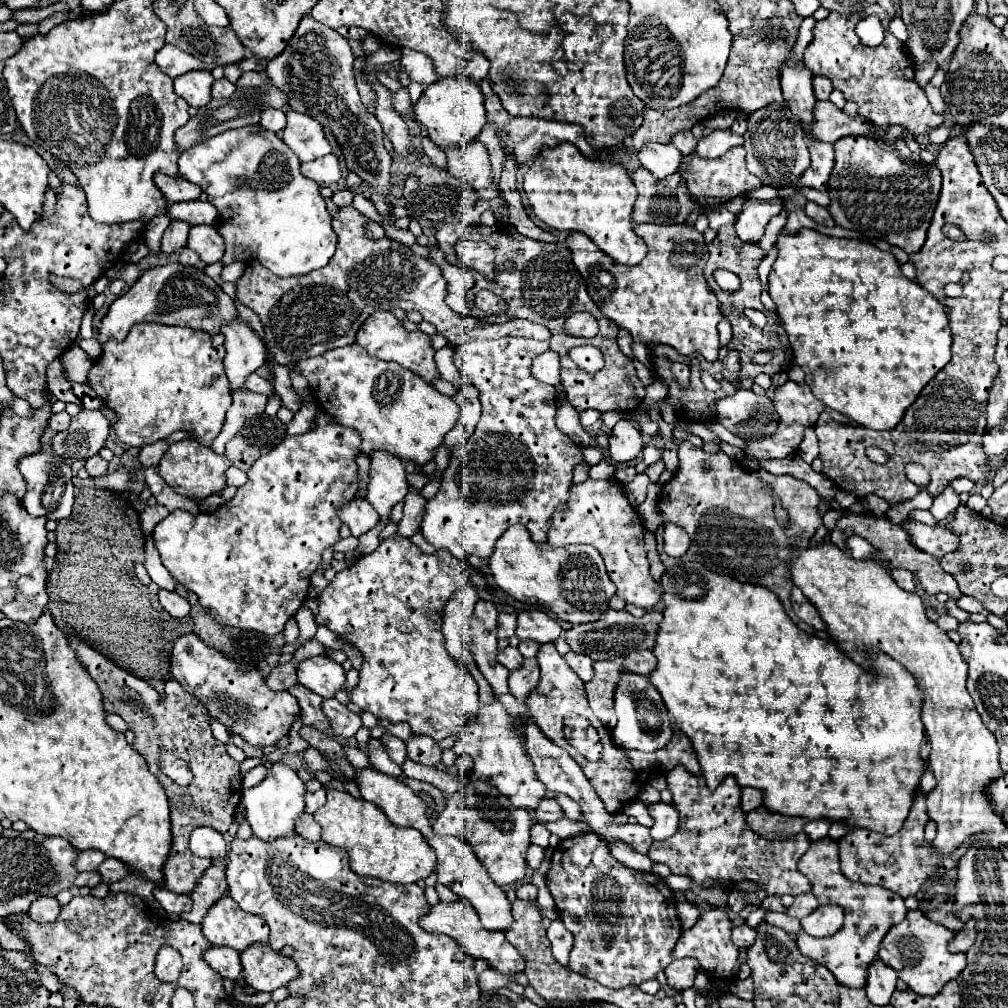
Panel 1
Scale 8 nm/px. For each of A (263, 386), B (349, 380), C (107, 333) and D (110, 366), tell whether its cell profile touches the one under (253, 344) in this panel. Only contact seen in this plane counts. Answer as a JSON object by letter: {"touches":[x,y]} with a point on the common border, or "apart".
{"A":{"touches":[246,377]},"B":"apart","C":{"touches":[228,325]},"D":{"touches":[225,371]}}

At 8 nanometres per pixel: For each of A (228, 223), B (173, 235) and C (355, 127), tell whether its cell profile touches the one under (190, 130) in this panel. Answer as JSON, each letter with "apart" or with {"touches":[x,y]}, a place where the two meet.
{"A":{"touches":[219,133]},"B":"apart","C":{"touches":[277,86]}}

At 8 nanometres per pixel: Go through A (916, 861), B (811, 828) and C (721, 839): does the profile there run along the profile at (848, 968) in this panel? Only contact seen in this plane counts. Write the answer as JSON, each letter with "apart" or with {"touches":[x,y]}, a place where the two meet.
{"A":{"touches":[860,881]},"B":{"touches":[819,839]},"C":{"touches":[800,871]}}

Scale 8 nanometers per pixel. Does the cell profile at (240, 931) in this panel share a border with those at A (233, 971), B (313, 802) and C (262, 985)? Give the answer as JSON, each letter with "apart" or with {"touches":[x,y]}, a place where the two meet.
{"A":{"touches":[227,947]},"B":"apart","C":{"touches":[254,944]}}

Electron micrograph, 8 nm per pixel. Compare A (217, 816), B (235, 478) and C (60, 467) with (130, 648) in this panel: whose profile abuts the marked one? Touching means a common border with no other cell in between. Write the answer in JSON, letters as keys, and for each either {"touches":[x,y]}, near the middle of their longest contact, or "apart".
{"A":{"touches":[113,662]},"B":"apart","C":{"touches":[73,502]}}

